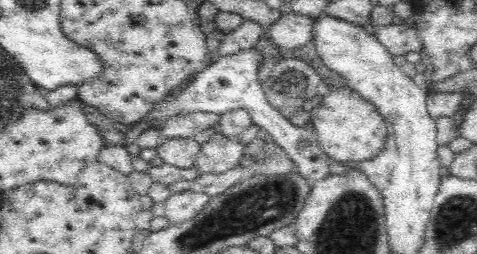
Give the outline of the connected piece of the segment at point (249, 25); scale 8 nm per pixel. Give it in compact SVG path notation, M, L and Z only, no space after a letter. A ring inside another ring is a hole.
M244 19L235 30L227 33L219 46L220 55L235 55L256 48L261 35L266 30L257 21Z

